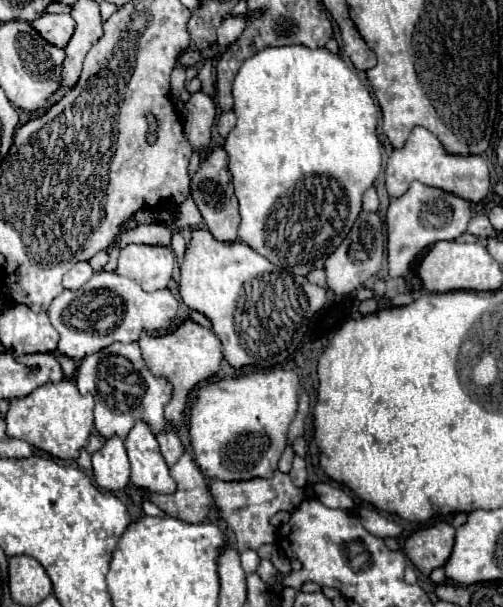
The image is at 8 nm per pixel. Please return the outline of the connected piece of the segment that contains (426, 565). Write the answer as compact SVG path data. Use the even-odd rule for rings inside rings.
M438 522L430 528L420 530L406 540L406 556L424 576L430 576L434 568L442 568L450 558L454 532L456 530L448 522Z

